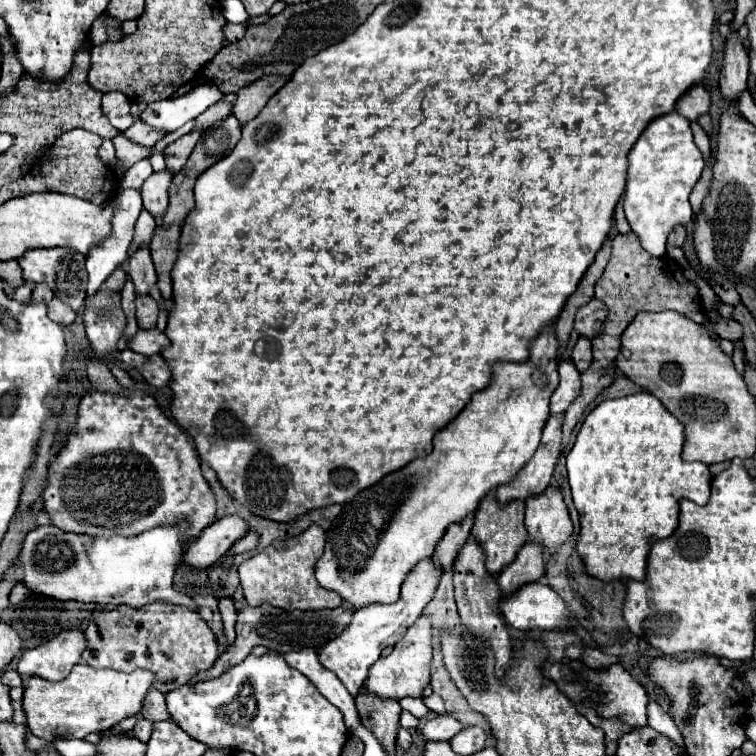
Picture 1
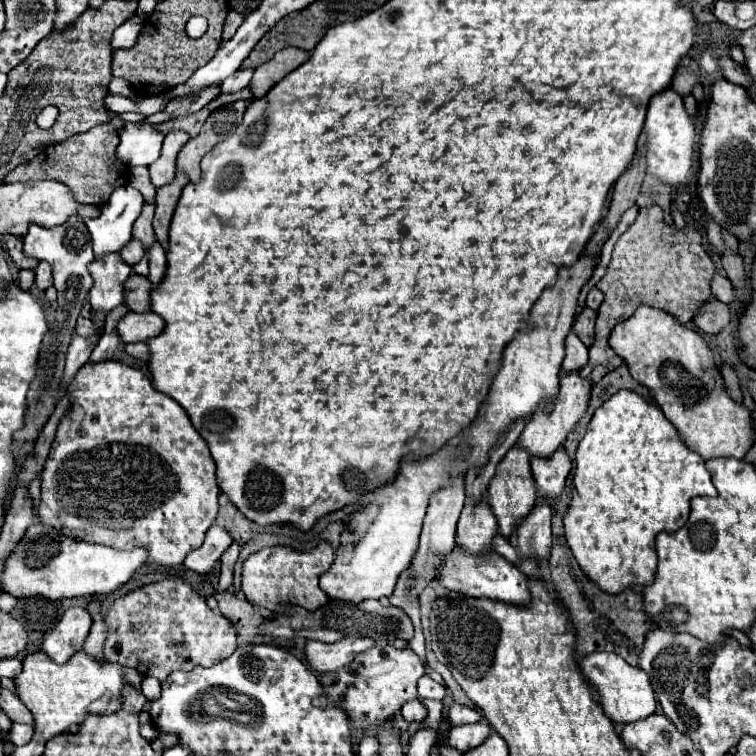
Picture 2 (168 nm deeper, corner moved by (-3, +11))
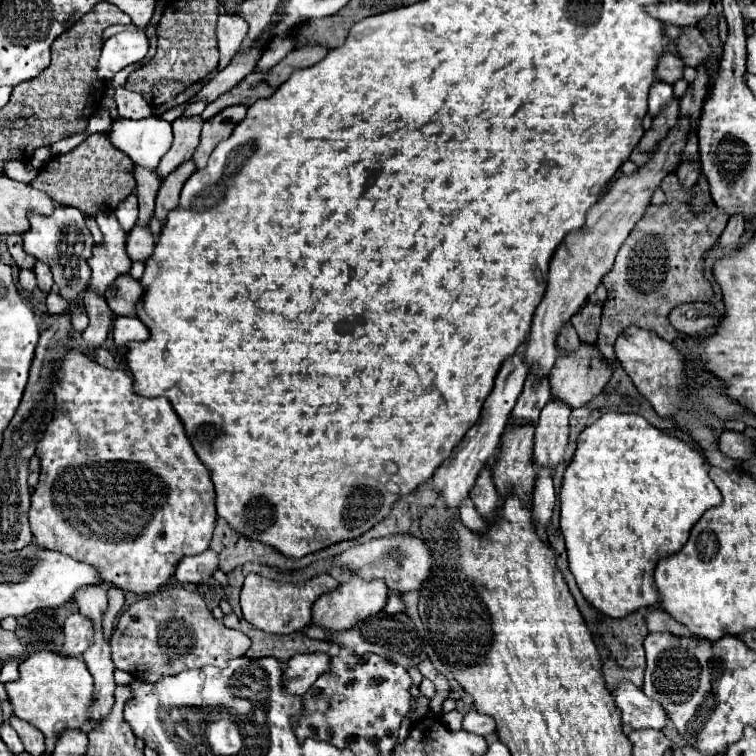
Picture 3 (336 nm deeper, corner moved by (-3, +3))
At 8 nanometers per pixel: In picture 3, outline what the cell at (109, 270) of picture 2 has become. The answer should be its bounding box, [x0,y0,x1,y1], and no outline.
[90,213,130,295]

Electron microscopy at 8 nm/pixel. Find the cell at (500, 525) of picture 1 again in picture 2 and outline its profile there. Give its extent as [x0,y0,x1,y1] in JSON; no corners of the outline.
[488,447,538,539]

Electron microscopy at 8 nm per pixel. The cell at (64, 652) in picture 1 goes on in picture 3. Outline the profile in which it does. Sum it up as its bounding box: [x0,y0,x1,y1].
[62,613,94,655]

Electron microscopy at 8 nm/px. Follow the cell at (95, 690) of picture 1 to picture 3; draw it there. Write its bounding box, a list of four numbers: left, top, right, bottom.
[6,651,92,755]

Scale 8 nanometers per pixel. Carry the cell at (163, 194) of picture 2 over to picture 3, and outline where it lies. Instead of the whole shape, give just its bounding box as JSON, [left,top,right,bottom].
[156,161,196,223]

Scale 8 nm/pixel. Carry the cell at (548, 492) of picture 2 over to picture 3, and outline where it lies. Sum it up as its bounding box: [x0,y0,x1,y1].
[534,399,570,469]

